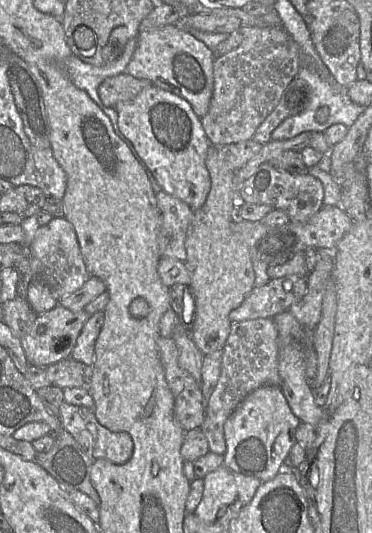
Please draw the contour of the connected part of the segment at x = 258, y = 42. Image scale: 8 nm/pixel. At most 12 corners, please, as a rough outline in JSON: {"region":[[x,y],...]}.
{"region":[[241,26],[214,59],[201,118],[213,146],[247,141],[301,68],[282,26]]}

